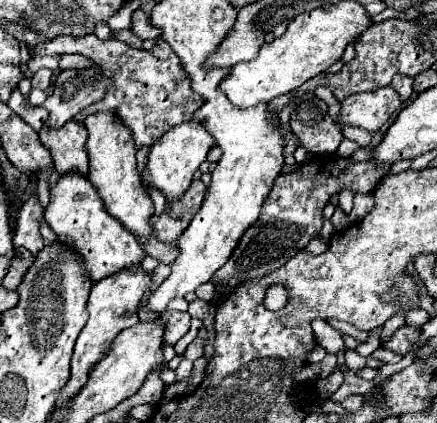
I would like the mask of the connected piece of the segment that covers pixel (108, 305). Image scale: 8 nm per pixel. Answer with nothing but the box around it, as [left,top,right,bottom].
[56,263,154,405]

